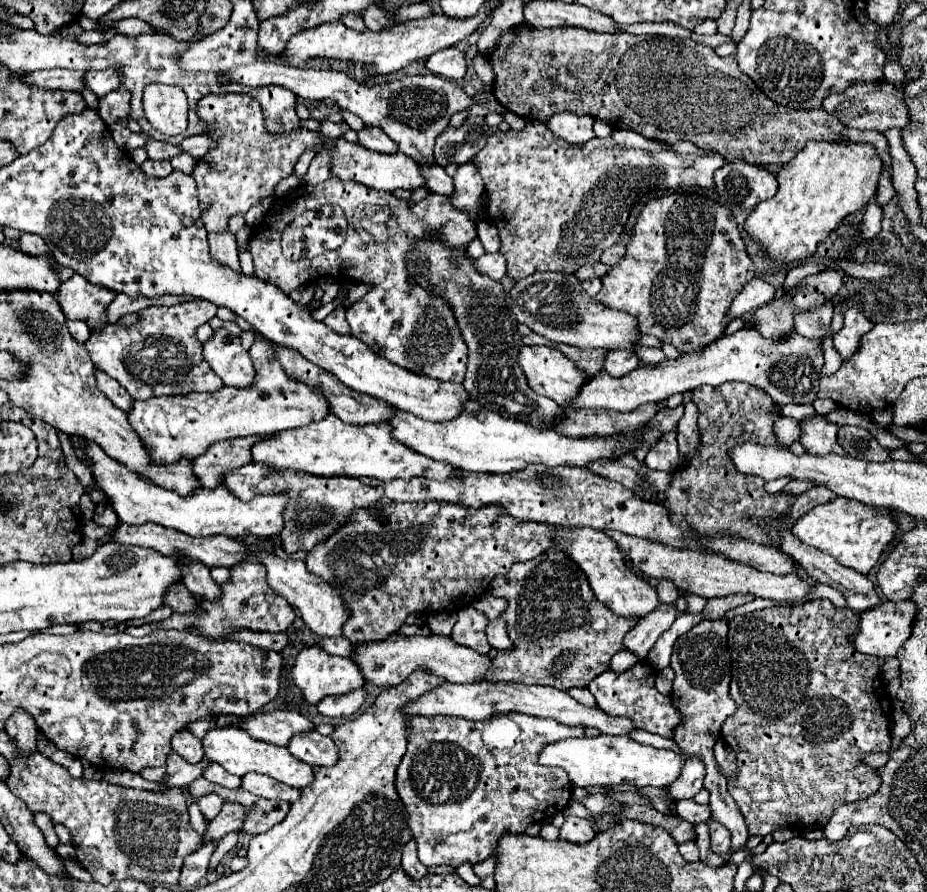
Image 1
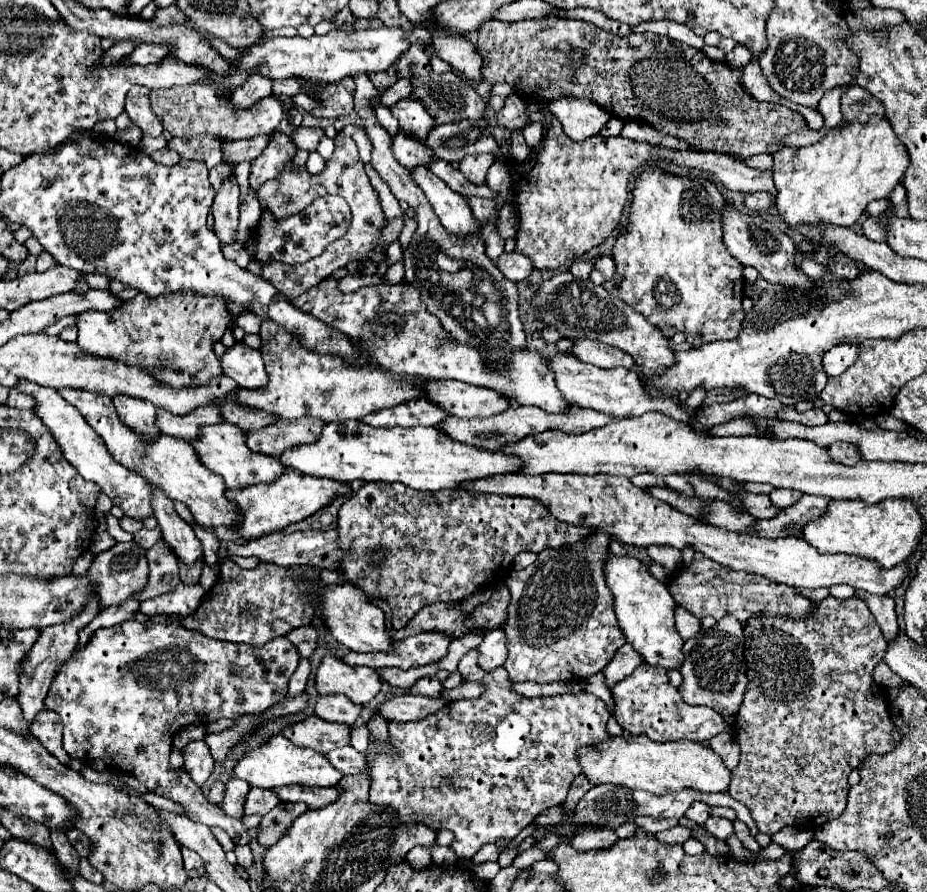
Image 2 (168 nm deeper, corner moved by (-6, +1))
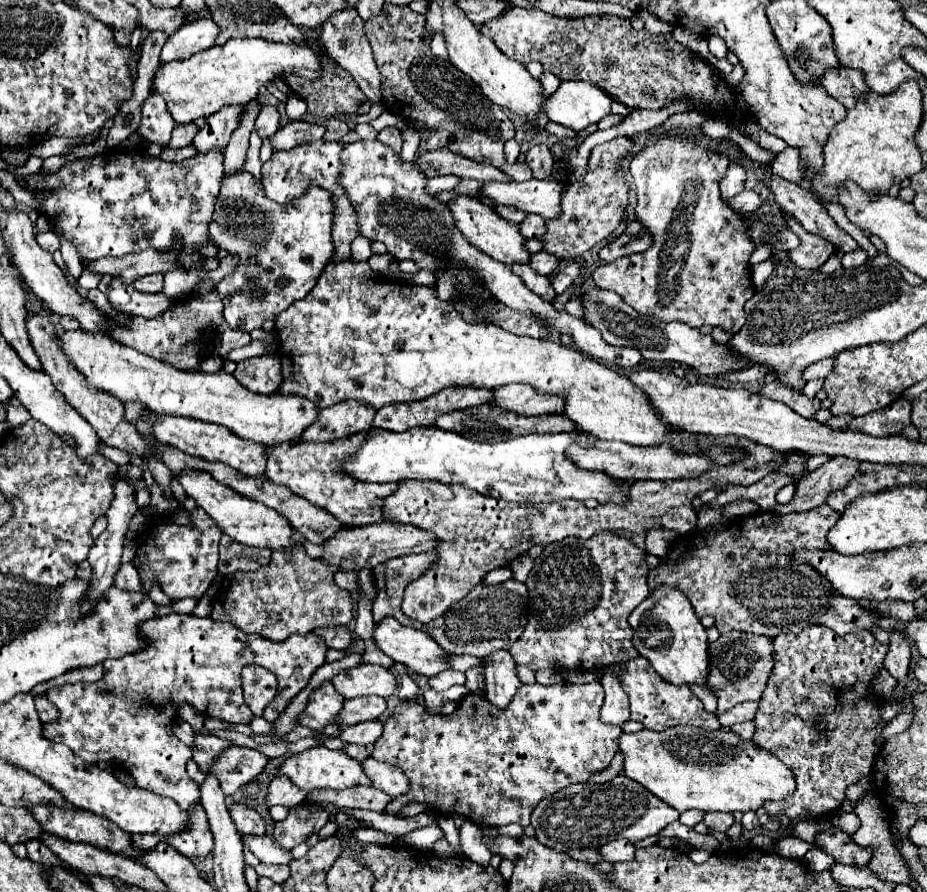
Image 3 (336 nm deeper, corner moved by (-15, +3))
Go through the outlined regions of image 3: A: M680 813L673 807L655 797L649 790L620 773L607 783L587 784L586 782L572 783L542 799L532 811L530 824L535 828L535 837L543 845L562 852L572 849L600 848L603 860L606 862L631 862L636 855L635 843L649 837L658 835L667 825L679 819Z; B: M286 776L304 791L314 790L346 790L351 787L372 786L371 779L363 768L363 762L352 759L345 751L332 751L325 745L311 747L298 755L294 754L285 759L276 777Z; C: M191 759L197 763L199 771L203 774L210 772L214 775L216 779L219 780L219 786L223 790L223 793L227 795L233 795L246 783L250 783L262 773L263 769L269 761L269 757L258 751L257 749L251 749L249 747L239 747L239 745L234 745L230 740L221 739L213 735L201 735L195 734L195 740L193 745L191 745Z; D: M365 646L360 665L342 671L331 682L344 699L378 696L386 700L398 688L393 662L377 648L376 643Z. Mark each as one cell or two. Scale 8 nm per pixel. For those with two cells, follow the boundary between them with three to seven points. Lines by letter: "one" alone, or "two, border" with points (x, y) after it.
A: two, border (633, 844), (620, 837), (610, 840), (605, 845), (599, 847)
B: one
C: two, border (232, 744), (228, 745), (210, 763), (209, 771)
D: two, border (360, 664), (374, 663), (392, 670)

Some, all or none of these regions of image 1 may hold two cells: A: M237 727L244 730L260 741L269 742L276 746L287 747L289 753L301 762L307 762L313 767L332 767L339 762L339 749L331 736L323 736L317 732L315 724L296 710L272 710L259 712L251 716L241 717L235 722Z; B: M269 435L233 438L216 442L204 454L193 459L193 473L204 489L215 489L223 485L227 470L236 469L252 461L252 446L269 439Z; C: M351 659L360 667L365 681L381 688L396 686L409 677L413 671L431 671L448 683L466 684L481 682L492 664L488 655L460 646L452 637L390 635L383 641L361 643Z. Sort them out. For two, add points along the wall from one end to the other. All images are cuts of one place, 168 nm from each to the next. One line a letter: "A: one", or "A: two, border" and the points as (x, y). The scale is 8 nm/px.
A: two, border (315, 729), (296, 733), (290, 739), (287, 746)
B: one
C: one

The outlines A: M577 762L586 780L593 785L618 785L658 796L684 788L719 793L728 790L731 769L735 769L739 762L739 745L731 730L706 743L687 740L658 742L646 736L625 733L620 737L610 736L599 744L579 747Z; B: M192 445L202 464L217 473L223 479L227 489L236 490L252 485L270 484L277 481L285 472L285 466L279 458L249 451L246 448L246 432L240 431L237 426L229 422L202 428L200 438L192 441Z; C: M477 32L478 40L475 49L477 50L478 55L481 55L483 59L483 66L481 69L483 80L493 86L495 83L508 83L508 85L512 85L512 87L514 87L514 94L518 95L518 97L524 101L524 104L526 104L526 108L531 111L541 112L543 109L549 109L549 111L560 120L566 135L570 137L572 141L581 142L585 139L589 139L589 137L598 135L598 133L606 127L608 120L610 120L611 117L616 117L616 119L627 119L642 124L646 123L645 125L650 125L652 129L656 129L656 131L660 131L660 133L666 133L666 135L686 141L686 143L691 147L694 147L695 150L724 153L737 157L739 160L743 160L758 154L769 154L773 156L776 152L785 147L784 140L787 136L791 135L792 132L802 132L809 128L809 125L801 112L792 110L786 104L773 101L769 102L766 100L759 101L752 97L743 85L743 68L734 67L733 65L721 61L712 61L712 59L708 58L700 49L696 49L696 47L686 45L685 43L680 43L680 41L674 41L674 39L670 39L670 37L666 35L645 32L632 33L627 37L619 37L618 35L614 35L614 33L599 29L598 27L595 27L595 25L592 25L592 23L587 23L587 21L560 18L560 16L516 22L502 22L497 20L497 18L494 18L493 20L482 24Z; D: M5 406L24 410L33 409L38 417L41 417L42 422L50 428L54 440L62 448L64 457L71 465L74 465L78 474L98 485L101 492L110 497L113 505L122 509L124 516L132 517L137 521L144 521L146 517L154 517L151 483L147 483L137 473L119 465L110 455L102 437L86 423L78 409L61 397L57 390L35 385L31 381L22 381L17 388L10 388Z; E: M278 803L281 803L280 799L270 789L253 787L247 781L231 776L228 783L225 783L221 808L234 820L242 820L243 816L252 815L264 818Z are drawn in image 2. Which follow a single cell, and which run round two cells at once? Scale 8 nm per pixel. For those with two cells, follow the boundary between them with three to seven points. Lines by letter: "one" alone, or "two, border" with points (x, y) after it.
A: two, border (706, 743), (719, 757), (730, 769)
B: one
C: two, border (526, 104), (539, 104), (561, 96), (586, 98), (599, 104), (611, 116)
D: two, border (17, 388), (29, 393), (34, 398), (36, 404), (33, 410)
E: two, border (250, 786), (242, 806), (243, 815)

